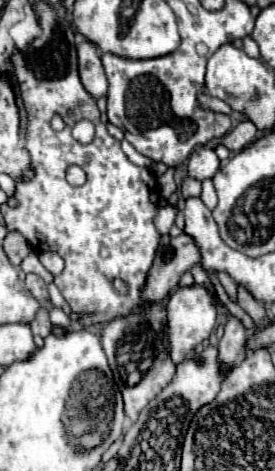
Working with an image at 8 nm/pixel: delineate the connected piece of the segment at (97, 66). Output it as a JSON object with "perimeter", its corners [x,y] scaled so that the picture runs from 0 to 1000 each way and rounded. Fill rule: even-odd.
{"perimeter":[[[298,85],[298,93],[284,98],[284,153],[298,183],[342,212],[393,200],[393,170],[364,132],[364,110],[320,85]]]}

